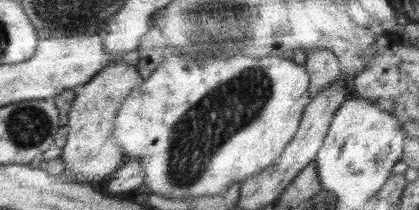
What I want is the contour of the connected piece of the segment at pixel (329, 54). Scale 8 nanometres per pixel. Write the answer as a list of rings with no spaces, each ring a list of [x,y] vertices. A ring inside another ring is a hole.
[[[329,49],[310,50],[306,53],[303,65],[309,75],[309,95],[316,97],[320,91],[326,91],[333,81],[342,77],[344,68],[340,66],[337,55]]]

